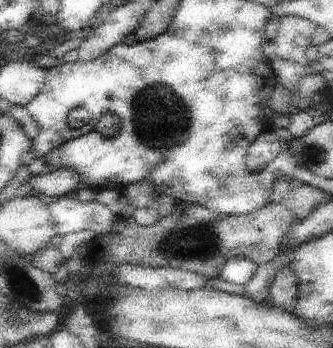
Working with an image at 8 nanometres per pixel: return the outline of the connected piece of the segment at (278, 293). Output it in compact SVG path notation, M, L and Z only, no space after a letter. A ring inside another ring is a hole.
M283 265L270 286L269 297L271 298L271 304L293 312L298 303L298 284L299 281L292 265Z

